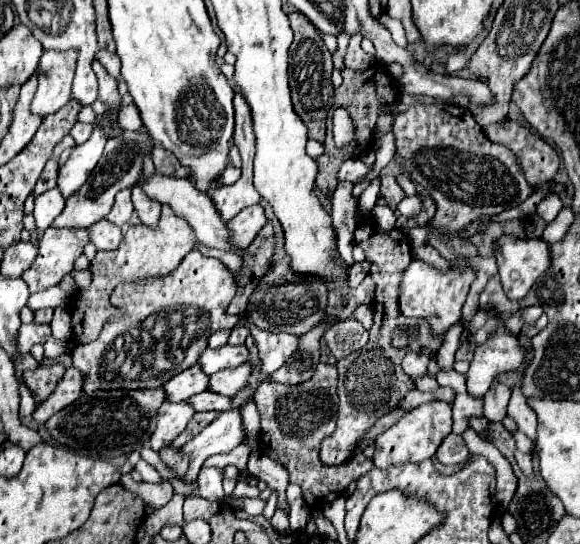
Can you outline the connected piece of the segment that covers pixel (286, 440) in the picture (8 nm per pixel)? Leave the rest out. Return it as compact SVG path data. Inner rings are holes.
M319 362L311 380L297 386L283 386L273 382L263 382L253 394L261 414L261 446L265 452L277 460L287 472L289 482L303 488L303 500L309 506L325 506L343 494L343 490L361 478L361 474L373 468L373 462L365 456L355 456L339 466L325 466L319 458L319 446L323 438L333 434L337 428L337 368Z

